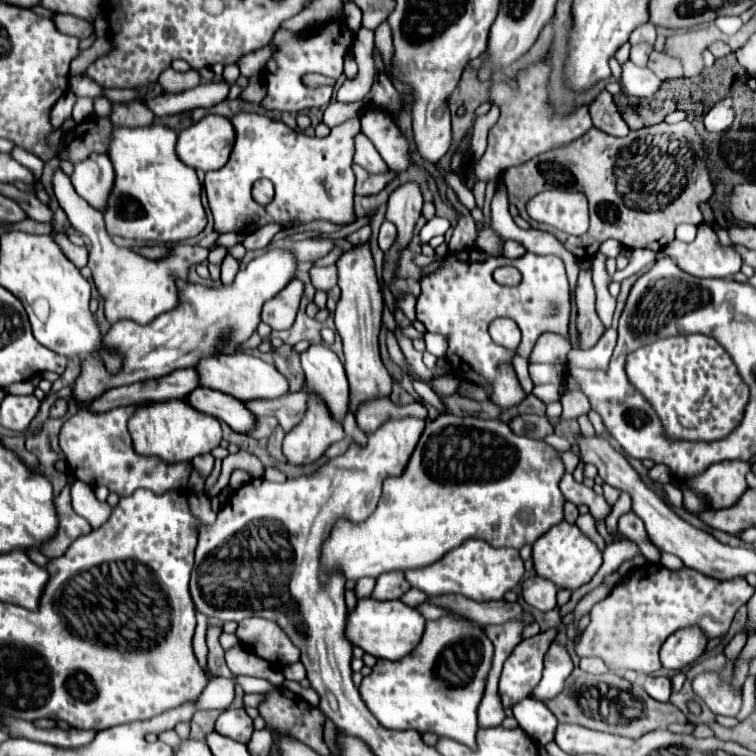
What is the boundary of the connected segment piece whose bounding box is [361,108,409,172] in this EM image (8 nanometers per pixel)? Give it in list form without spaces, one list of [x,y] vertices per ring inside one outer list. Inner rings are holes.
[[[369,108],[361,116],[361,132],[373,142],[389,169],[402,172],[409,167],[407,140],[393,124],[389,114],[379,108]]]

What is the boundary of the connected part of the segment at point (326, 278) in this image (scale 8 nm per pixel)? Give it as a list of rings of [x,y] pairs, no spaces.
[[[325,266],[325,268],[313,268],[311,270],[311,282],[317,290],[331,290],[337,286],[337,266]]]

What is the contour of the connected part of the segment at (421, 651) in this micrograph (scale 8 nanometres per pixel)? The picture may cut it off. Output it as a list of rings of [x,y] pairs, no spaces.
[[[441,618],[437,622],[427,622],[419,646],[405,658],[397,662],[377,660],[373,672],[363,678],[359,692],[369,712],[385,728],[417,730],[421,734],[433,732],[437,736],[447,736],[469,748],[475,748],[475,732],[479,728],[477,706],[485,692],[485,680],[491,668],[491,656],[493,656],[493,644],[479,628],[457,618]]]

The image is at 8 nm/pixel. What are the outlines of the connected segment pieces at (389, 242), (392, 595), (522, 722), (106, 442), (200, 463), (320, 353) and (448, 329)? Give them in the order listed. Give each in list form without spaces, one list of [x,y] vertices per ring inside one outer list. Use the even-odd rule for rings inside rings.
[[[385,220],[385,222],[381,224],[381,230],[379,230],[379,248],[381,248],[383,252],[387,252],[389,248],[395,246],[395,242],[397,242],[397,228],[395,228],[393,222]]]
[[[387,572],[377,578],[377,584],[373,588],[371,598],[375,600],[395,600],[401,594],[405,594],[411,586],[405,582],[403,572]]]
[[[523,698],[513,706],[513,714],[519,726],[529,734],[533,742],[545,746],[547,742],[553,740],[559,720],[555,718],[555,714],[551,714],[551,710],[543,702]]]
[[[119,406],[105,414],[93,414],[89,410],[79,410],[69,418],[59,434],[59,446],[67,456],[67,464],[77,480],[89,486],[107,486],[119,496],[129,496],[137,488],[147,488],[155,494],[167,490],[185,490],[191,464],[165,464],[157,456],[141,456],[133,448],[133,438],[127,430],[127,420],[135,406]]]
[[[204,454],[196,456],[192,460],[192,465],[200,472],[204,478],[207,478],[214,467],[214,462],[215,459],[211,454]]]
[[[311,344],[301,352],[301,366],[311,382],[309,386],[321,396],[331,414],[343,420],[349,404],[349,384],[337,354],[323,344]]]
[[[467,248],[463,252],[451,252],[445,258],[445,266],[439,272],[435,272],[435,274],[421,280],[421,294],[417,298],[417,320],[425,324],[427,332],[441,334],[441,336],[447,338],[449,348],[447,348],[445,358],[447,358],[447,362],[455,362],[453,356],[459,358],[455,362],[459,378],[469,380],[469,382],[485,388],[485,390],[491,388],[489,400],[493,404],[499,404],[501,408],[517,406],[527,396],[525,390],[519,384],[517,374],[515,374],[513,358],[523,356],[523,358],[529,360],[529,356],[531,356],[531,352],[535,348],[535,342],[545,332],[553,332],[553,334],[559,334],[563,338],[569,338],[569,316],[571,316],[571,294],[569,294],[569,280],[567,280],[565,266],[563,266],[561,258],[557,258],[557,256],[539,256],[539,254],[531,254],[531,252],[527,252],[525,256],[515,258],[515,260],[509,260],[505,256],[495,258],[495,256],[485,254],[479,248]],[[499,266],[515,266],[517,270],[521,270],[521,274],[523,274],[521,284],[517,284],[517,286],[499,286],[491,276],[493,270],[499,268]],[[499,316],[507,316],[507,318],[513,318],[517,322],[517,326],[521,330],[521,344],[517,346],[517,350],[503,348],[503,346],[499,346],[499,344],[495,344],[491,340],[487,328]]]

